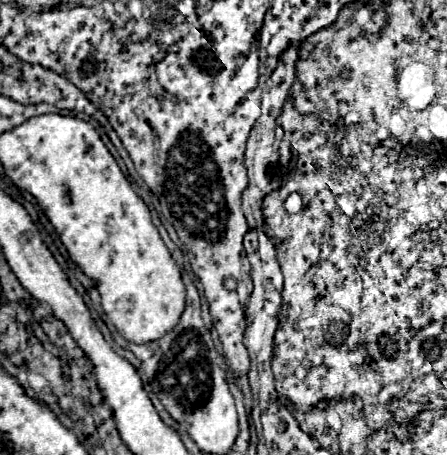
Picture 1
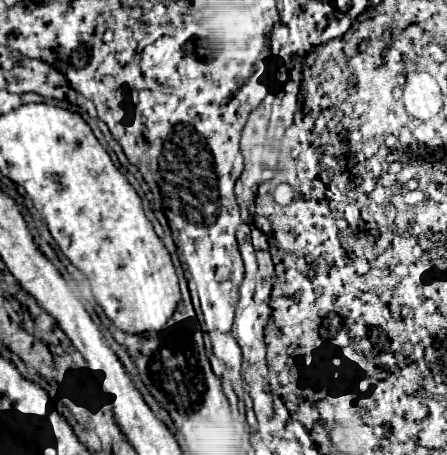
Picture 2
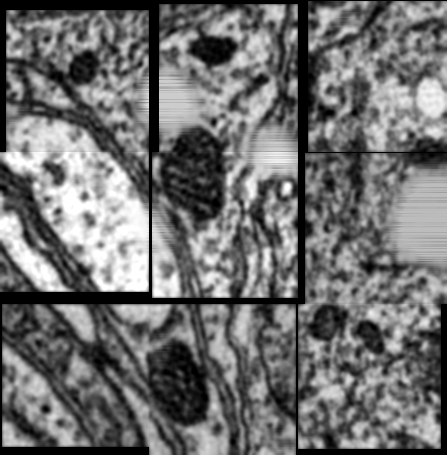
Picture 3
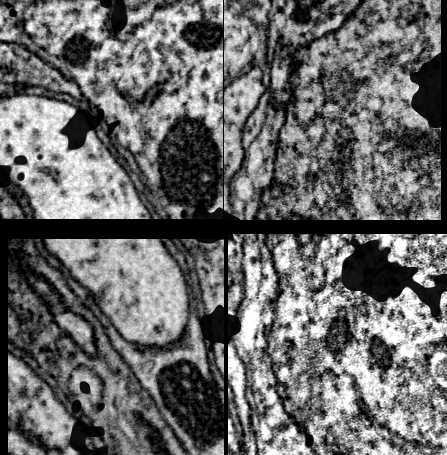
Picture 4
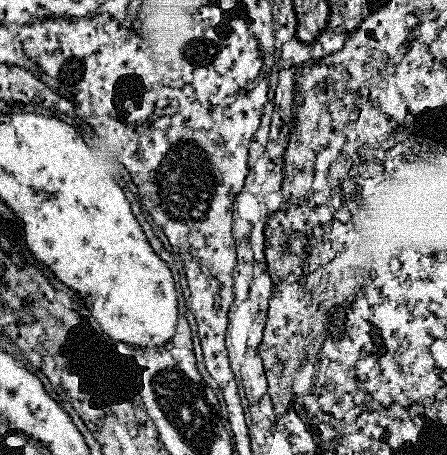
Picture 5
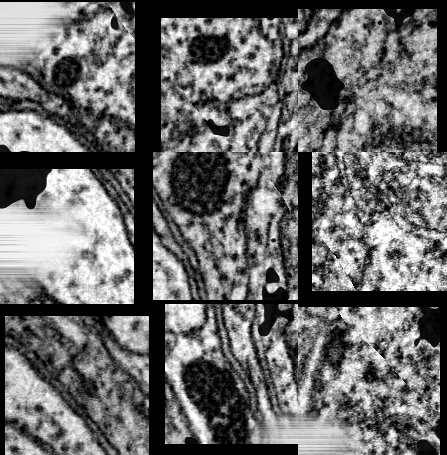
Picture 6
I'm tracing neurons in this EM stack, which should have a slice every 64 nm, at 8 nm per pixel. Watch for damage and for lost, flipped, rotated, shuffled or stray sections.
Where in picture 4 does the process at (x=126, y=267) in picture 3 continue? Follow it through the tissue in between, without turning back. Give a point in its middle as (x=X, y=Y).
(x=83, y=200)

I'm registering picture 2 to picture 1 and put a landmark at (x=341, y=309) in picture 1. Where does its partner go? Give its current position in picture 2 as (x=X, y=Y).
(x=333, y=299)

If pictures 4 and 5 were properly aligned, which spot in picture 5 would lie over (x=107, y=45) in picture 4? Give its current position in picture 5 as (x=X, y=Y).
(x=104, y=64)

